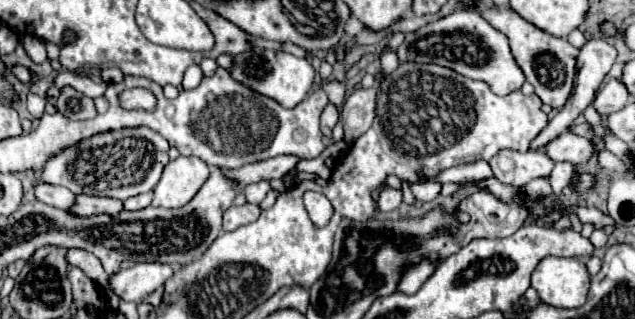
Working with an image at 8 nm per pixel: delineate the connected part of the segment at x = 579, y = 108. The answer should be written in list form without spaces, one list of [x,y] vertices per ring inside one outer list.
[[[604,38],[588,40],[588,42],[580,48],[580,54],[578,54],[578,58],[576,58],[574,90],[572,90],[566,106],[564,106],[564,108],[548,122],[548,126],[530,142],[530,150],[542,150],[542,148],[546,148],[548,142],[552,142],[554,138],[558,138],[558,134],[564,134],[564,132],[570,128],[570,124],[584,112],[584,108],[588,108],[588,106],[592,104],[592,100],[594,100],[594,96],[596,96],[596,92],[598,92],[604,76],[610,72],[614,60],[616,60],[616,48],[614,48],[608,40],[604,40]]]

